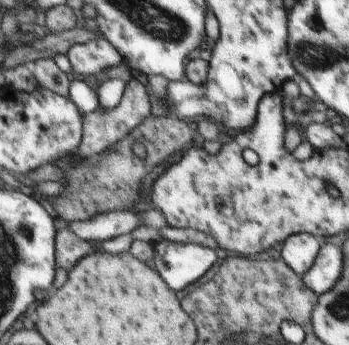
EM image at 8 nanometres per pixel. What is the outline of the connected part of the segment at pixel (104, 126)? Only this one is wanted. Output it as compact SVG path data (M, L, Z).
M127 62L122 63L122 65L112 66L106 69L106 72L108 79L126 79L126 81L130 82L128 84L128 91L126 91L122 103L116 109L108 111L108 109L100 107L94 113L82 111L82 115L84 115L84 139L83 144L79 147L80 151L78 151L80 159L72 157L72 163L82 163L88 157L96 157L100 153L105 153L110 147L122 141L122 139L126 139L132 130L139 128L140 123L151 114L150 100L148 99L146 89L138 81L132 79L131 69Z

